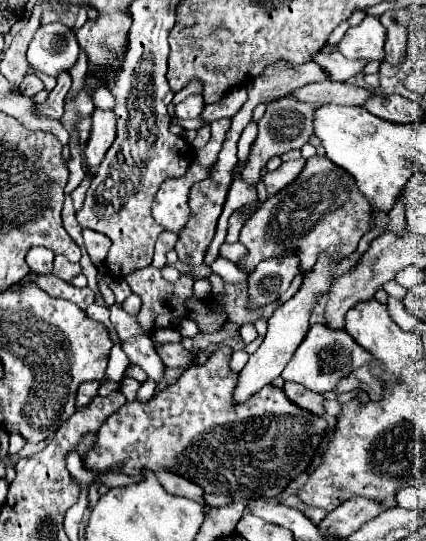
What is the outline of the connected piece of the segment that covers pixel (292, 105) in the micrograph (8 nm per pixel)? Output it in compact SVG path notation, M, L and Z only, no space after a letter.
M278 98L274 102L268 104L266 108L266 114L258 120L258 136L256 140L252 142L252 150L250 150L250 156L248 156L248 164L242 172L242 178L246 180L246 184L250 186L258 186L260 182L260 172L262 168L266 166L266 162L274 156L282 156L284 152L288 150L300 150L308 140L310 136L314 134L314 110L320 108L316 104L306 104L298 98Z

